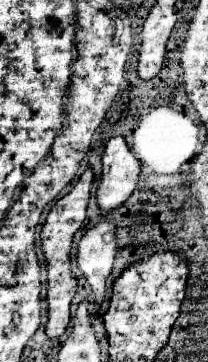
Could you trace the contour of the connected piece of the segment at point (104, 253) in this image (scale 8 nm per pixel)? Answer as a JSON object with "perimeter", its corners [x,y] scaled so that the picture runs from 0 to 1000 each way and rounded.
{"perimeter":[[[490,608],[433,630],[375,669],[365,718],[394,762],[423,773],[452,818],[481,829],[500,818],[510,773],[538,757],[548,702],[558,702],[558,646],[529,608]]]}

